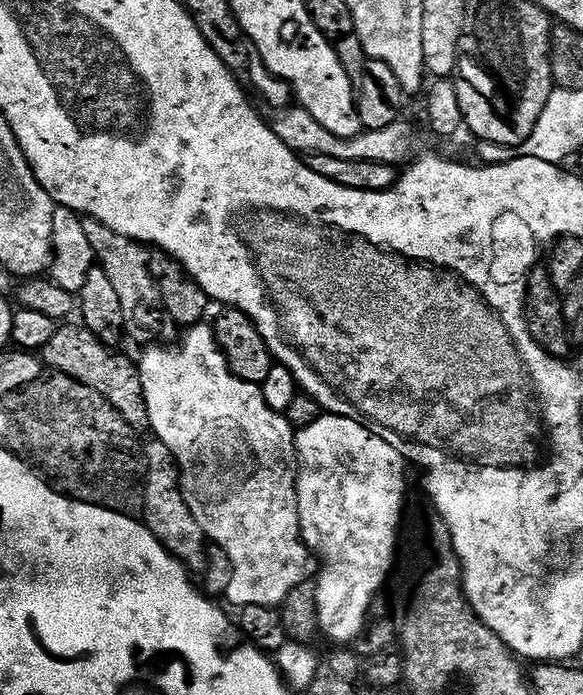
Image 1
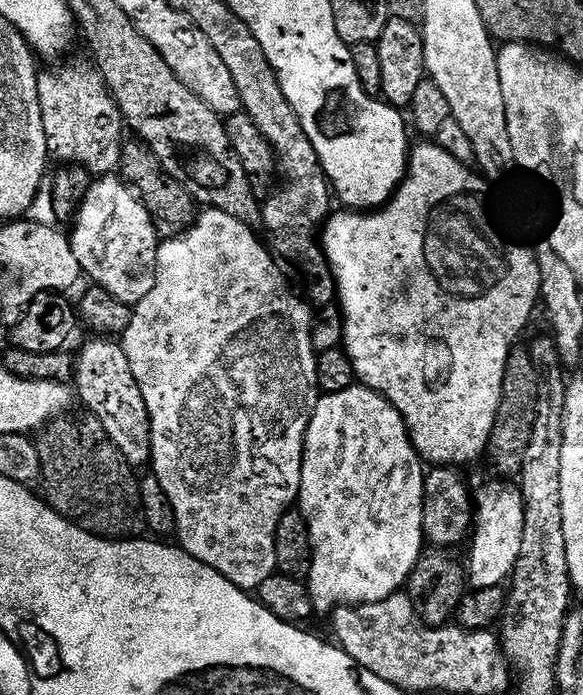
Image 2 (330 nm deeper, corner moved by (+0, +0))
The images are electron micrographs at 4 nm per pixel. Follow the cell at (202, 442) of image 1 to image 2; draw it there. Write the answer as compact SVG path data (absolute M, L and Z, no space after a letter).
M209 208L203 214L197 215L195 224L181 236L163 241L157 247L156 281L150 294L146 294L142 302L134 305L130 326L126 326L122 337L122 347L130 362L130 370L138 382L138 390L142 390L142 398L150 414L150 468L158 482L162 482L162 490L166 490L170 506L174 506L175 535L180 536L179 547L198 558L198 562L218 570L218 574L234 582L234 586L245 590L259 590L266 578L277 575L274 534L278 530L278 518L282 518L282 514L297 503L302 482L306 430L322 395L318 386L318 353L312 348L313 309L293 291L279 263L256 236L257 233L253 229L220 209Z

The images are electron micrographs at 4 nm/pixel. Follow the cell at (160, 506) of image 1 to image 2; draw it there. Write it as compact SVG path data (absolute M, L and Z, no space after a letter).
M92 338L81 350L74 364L74 392L96 415L95 423L103 428L108 441L126 458L133 469L147 465L152 459L152 427L142 390L130 370L123 347L112 338Z

